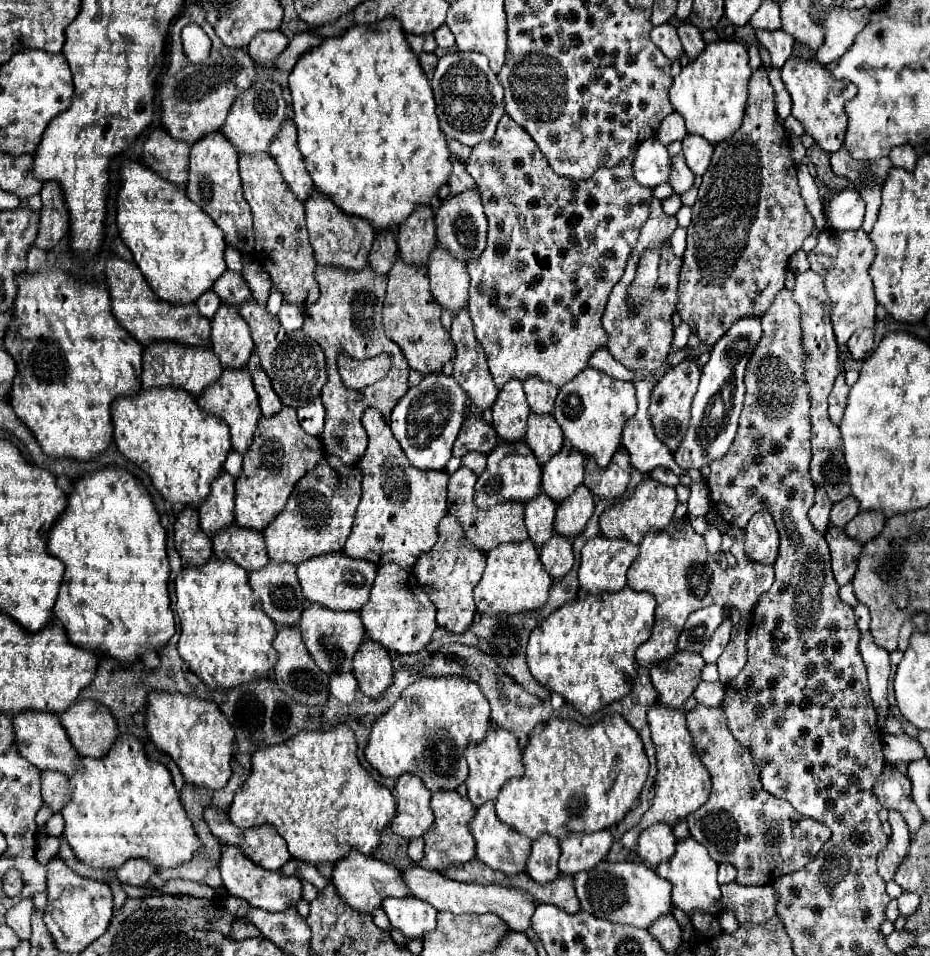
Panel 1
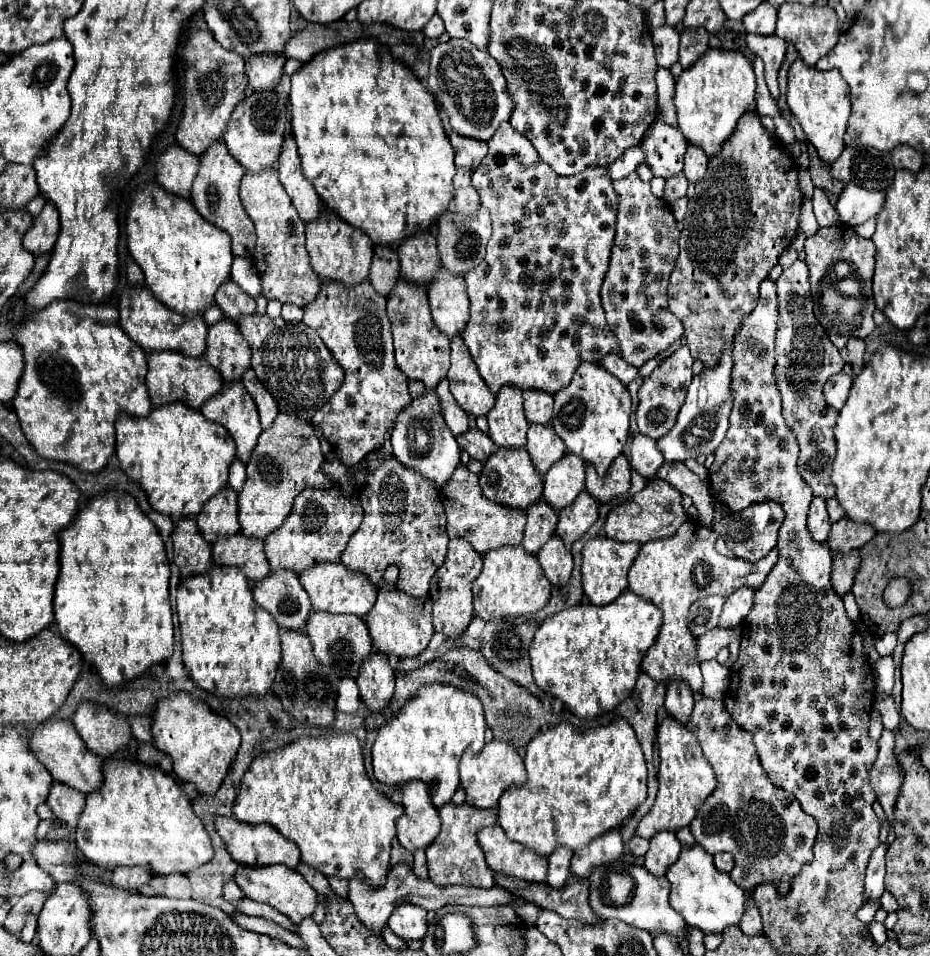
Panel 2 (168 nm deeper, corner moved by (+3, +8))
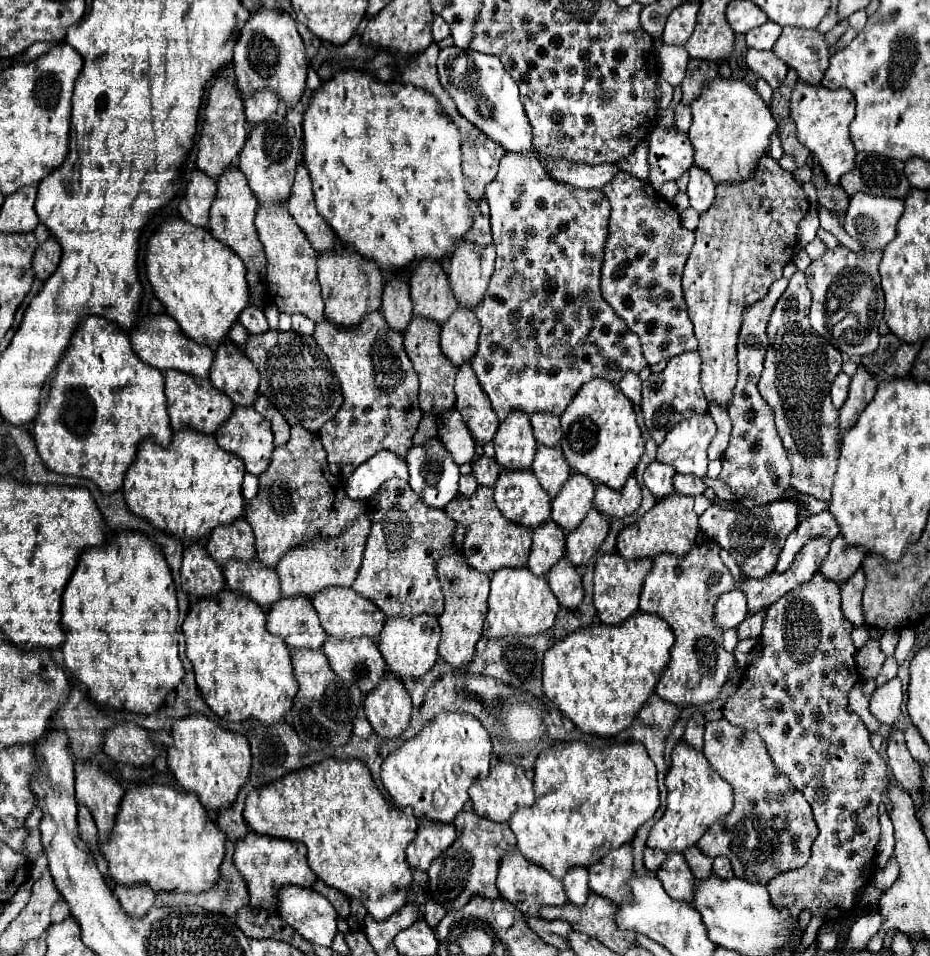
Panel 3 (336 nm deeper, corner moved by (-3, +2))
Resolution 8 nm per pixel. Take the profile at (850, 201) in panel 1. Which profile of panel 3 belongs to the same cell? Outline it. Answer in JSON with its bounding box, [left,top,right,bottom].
[843,193,901,249]

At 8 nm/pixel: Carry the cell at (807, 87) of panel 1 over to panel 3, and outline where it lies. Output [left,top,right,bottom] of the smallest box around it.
[791,81,855,183]

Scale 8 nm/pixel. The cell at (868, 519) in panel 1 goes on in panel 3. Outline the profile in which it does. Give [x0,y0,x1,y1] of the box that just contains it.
[821,535,867,583]

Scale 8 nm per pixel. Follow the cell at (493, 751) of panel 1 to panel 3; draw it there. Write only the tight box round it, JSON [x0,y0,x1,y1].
[469,761,535,821]

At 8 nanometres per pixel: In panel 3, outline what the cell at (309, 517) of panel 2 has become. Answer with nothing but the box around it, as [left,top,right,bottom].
[275,513,371,597]

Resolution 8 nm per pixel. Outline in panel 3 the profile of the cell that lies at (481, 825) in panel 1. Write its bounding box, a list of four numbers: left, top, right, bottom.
[497,849,567,915]

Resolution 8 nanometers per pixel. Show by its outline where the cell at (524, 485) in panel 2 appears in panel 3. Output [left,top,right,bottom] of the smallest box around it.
[493,469,551,529]

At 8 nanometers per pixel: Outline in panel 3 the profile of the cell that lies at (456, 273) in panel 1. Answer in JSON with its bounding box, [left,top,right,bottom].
[441,307,479,365]

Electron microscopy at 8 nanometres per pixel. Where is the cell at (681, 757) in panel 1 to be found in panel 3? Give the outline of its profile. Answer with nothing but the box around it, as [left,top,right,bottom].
[647,741,733,851]

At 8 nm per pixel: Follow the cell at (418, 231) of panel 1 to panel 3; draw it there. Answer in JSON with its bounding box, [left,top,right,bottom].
[409,259,459,323]

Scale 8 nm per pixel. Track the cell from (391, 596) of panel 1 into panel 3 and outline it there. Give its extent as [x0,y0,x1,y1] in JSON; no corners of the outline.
[377,613,441,679]

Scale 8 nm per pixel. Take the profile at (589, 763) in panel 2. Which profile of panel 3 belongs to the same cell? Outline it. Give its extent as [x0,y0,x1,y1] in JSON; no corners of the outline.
[509,741,659,879]

